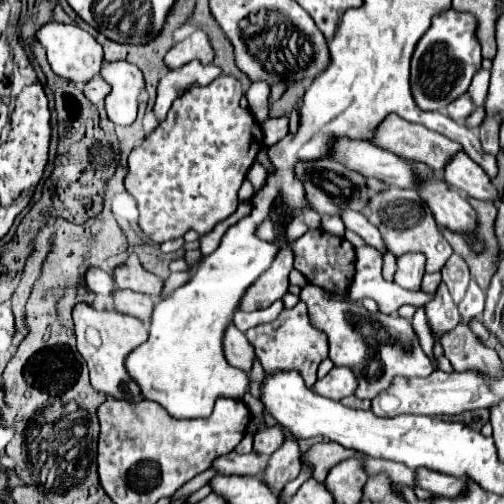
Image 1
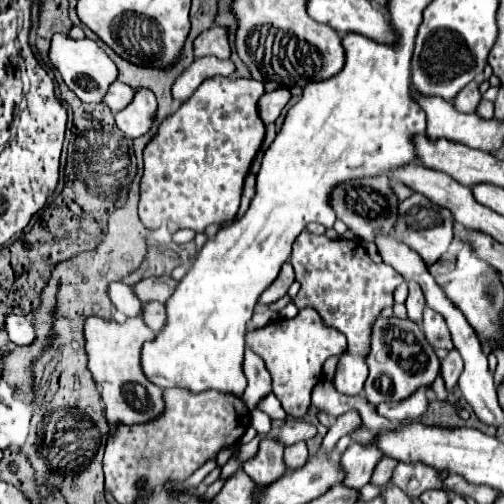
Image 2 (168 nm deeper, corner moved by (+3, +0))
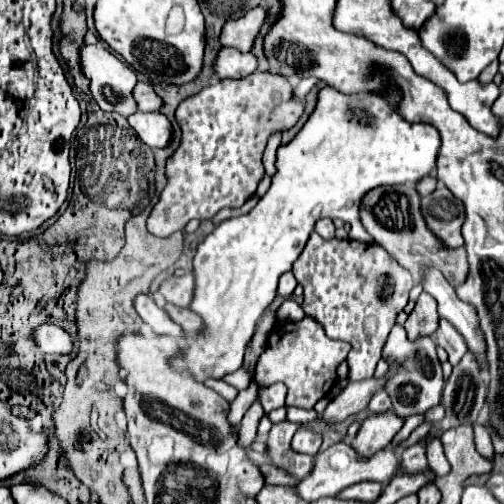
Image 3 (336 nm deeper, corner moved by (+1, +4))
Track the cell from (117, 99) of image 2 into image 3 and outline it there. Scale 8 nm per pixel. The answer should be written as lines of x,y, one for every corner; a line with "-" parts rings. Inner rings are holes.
138,82
136,92
132,92
132,94
136,96
138,108
144,112
158,112
162,106
162,100
156,96
152,84
148,84
148,82

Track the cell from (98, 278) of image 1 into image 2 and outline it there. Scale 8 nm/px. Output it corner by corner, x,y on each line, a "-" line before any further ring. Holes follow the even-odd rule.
124,282
120,284
110,284
110,300
114,302
114,306
124,312
126,316
138,318
142,316
144,304
138,300
138,296
134,294
134,290
130,286
126,286

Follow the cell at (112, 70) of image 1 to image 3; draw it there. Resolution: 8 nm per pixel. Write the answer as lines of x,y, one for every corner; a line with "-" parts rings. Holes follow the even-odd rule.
134,112
128,116
128,124
150,148
164,148
172,134
172,124
162,112

